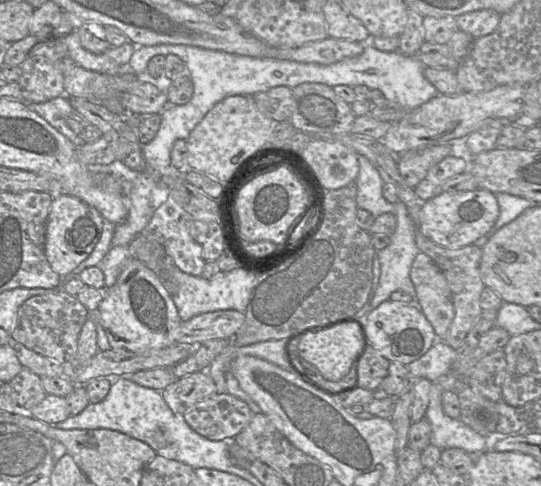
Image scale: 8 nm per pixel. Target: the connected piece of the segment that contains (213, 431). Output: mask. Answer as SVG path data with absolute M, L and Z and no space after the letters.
M229 393L213 395L199 401L185 414L186 423L198 434L212 441L234 440L250 422L254 413L246 402Z

